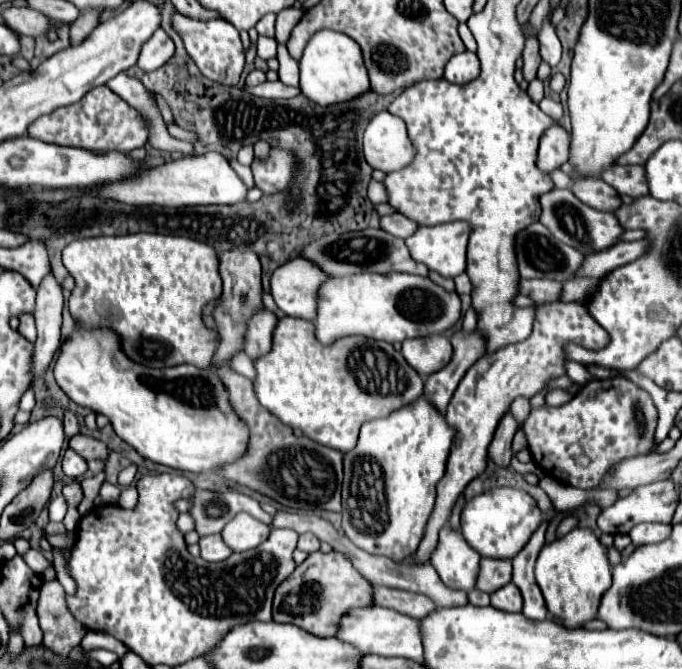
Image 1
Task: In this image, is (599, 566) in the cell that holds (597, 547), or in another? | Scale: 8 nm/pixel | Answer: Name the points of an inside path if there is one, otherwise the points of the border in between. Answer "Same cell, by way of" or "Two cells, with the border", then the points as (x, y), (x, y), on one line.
Same cell, by way of (598, 557)

